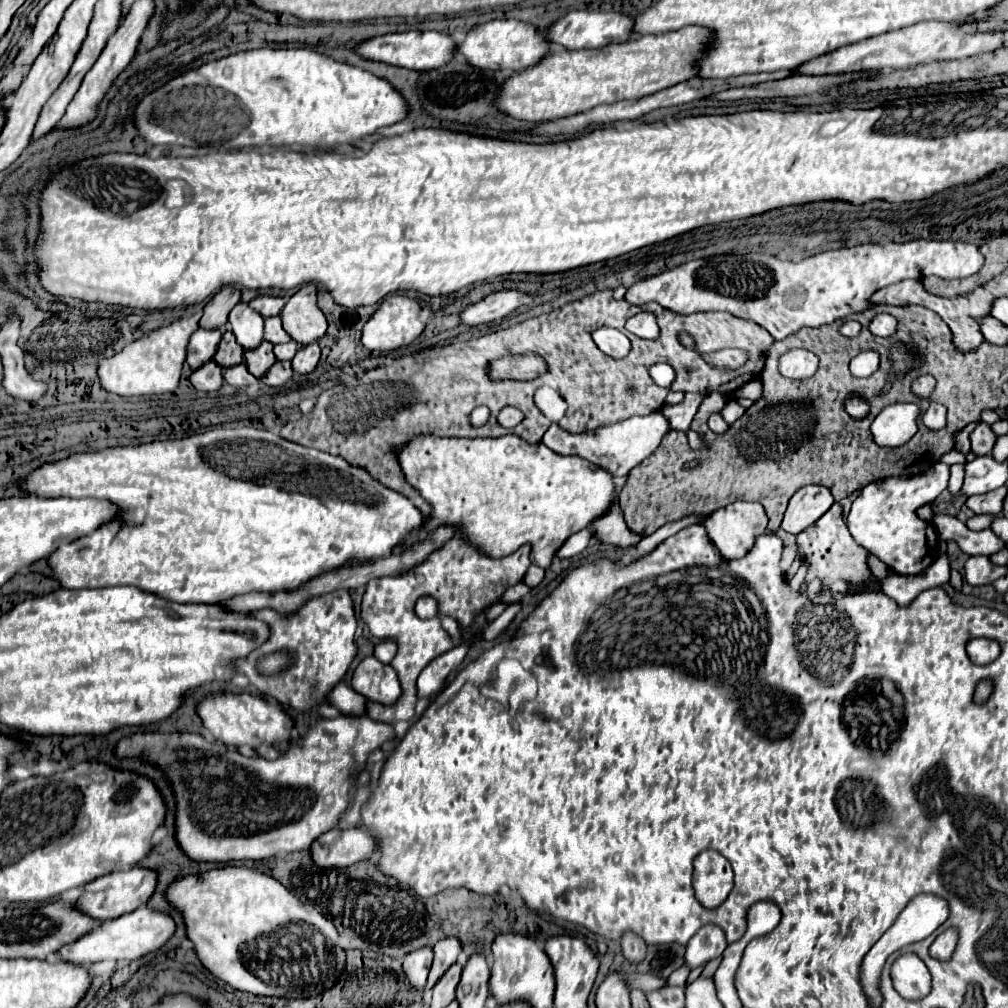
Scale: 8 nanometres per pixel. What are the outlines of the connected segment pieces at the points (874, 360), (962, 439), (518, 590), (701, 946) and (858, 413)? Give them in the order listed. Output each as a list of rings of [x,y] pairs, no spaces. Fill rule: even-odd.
[[[875,350],[861,352],[851,360],[851,374],[854,377],[869,377],[878,369],[879,362],[879,352]]]
[[[973,422],[973,424],[969,424],[969,426],[965,426],[961,432],[955,432],[955,448],[961,452],[961,454],[965,454],[965,458],[967,458],[967,462],[973,461],[977,456],[973,454],[971,450],[970,443],[970,434],[975,430],[975,426],[977,426],[979,422]]]
[[[521,581],[506,590],[501,598],[501,602],[520,602],[530,591],[531,589],[524,582]]]
[[[705,924],[703,928],[699,928],[699,934],[695,934],[689,940],[687,952],[685,952],[685,962],[687,962],[687,966],[697,968],[699,964],[721,956],[725,948],[727,948],[725,932],[715,924],[713,926]]]
[[[849,396],[847,402],[845,402],[845,408],[847,408],[847,412],[849,412],[853,418],[863,418],[863,416],[869,412],[867,402],[865,402],[863,398],[859,398],[859,396]]]

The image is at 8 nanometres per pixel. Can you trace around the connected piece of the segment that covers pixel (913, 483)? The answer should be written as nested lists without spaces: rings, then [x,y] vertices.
[[[937,462],[923,474],[883,478],[879,482],[867,484],[851,504],[851,512],[847,518],[851,536],[857,540],[857,544],[875,554],[897,574],[921,574],[925,570],[923,562],[927,562],[929,566],[935,560],[939,538],[935,526],[931,522],[921,520],[915,510],[923,506],[923,502],[933,502],[947,488],[947,480],[949,466]]]

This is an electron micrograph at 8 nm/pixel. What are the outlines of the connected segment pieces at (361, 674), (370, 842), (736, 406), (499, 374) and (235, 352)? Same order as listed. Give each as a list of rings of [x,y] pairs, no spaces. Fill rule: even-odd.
[[[367,656],[355,668],[351,686],[373,702],[392,705],[401,695],[397,673],[392,666],[381,664],[375,656]]]
[[[365,828],[327,830],[311,844],[311,860],[319,868],[341,868],[365,860],[375,852],[375,836]]]
[[[731,392],[731,394],[727,396],[727,402],[725,402],[723,410],[720,412],[723,420],[725,420],[727,424],[733,424],[743,412],[745,412],[745,408],[739,404],[739,398],[735,396],[735,392]]]
[[[537,352],[519,354],[519,356],[503,356],[489,364],[489,376],[493,380],[527,382],[527,380],[535,380],[543,372],[547,372],[547,362]]]
[[[225,332],[223,334],[223,340],[217,348],[217,354],[215,354],[215,362],[219,362],[219,366],[223,368],[229,368],[229,366],[237,366],[243,362],[243,346],[237,344],[233,332]]]

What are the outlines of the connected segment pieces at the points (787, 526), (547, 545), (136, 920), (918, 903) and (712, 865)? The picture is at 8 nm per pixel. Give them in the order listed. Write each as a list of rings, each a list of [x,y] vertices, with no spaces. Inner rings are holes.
[[[803,486],[789,502],[783,518],[783,530],[791,534],[803,532],[807,526],[815,524],[833,504],[831,492],[823,486]]]
[[[419,434],[411,442],[399,446],[395,456],[407,484],[419,490],[433,510],[423,526],[411,530],[397,550],[393,550],[393,554],[401,552],[409,544],[419,542],[421,534],[431,534],[439,526],[453,526],[457,534],[463,534],[471,546],[491,558],[503,558],[515,552],[519,546],[529,544],[533,564],[547,568],[557,548],[561,548],[571,534],[591,526],[591,522],[605,514],[619,496],[619,488],[607,470],[583,460],[581,456],[561,456],[541,442],[523,442],[515,434],[499,438],[439,438],[435,434]]]
[[[143,906],[129,914],[123,914],[121,918],[105,920],[99,926],[95,926],[91,932],[87,932],[85,936],[77,938],[71,944],[65,944],[59,950],[59,958],[63,962],[71,962],[71,964],[93,964],[99,960],[131,962],[131,960],[137,960],[137,958],[161,948],[173,936],[173,932],[175,932],[175,924],[173,924],[171,916]]]
[[[919,894],[919,898],[913,898],[907,908],[899,914],[899,918],[895,920],[895,924],[891,926],[891,930],[887,934],[883,934],[879,938],[879,942],[869,950],[869,954],[865,956],[863,960],[863,966],[861,966],[861,976],[863,976],[863,988],[865,988],[865,994],[869,996],[869,1000],[877,1006],[881,1002],[881,996],[879,996],[879,990],[877,990],[877,980],[879,980],[879,974],[881,974],[881,968],[885,964],[885,960],[895,952],[895,948],[903,948],[903,946],[909,946],[913,942],[919,942],[923,938],[927,938],[929,934],[933,934],[943,922],[947,920],[947,902],[943,902],[943,898],[939,896],[933,896],[933,894]]]
[[[703,850],[695,858],[693,888],[695,896],[707,910],[719,906],[734,886],[734,873],[727,858],[715,850]]]

